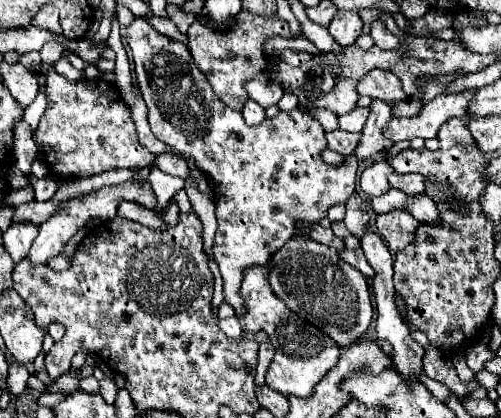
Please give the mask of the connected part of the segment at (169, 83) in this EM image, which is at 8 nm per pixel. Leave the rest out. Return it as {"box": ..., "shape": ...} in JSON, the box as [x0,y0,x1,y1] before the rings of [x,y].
{"box":[127,19,357,315],"shape":[[[137,19],[127,31],[127,43],[133,51],[133,67],[135,67],[135,77],[137,77],[137,85],[139,85],[139,91],[141,91],[141,97],[143,101],[147,103],[147,109],[149,109],[149,125],[151,125],[151,131],[155,133],[157,139],[161,139],[163,143],[167,143],[171,149],[183,153],[183,155],[189,155],[195,159],[197,163],[197,169],[201,169],[203,173],[207,173],[213,183],[217,185],[214,189],[215,196],[215,215],[217,215],[217,233],[215,233],[215,241],[213,241],[213,257],[215,257],[215,263],[219,265],[219,271],[223,275],[223,293],[225,293],[225,301],[235,309],[237,315],[245,315],[245,305],[241,303],[241,295],[239,295],[239,285],[241,285],[241,279],[243,279],[243,273],[253,267],[253,265],[267,265],[269,263],[269,257],[281,249],[289,237],[295,235],[295,221],[297,219],[305,219],[305,221],[321,221],[323,217],[327,217],[327,209],[333,207],[333,205],[345,205],[345,199],[349,199],[349,195],[357,189],[355,187],[355,175],[357,175],[357,159],[353,155],[349,155],[345,159],[345,167],[331,167],[327,165],[323,159],[321,159],[321,151],[327,147],[327,139],[325,139],[325,131],[323,127],[319,125],[319,121],[315,121],[313,117],[309,115],[303,115],[299,109],[293,109],[289,113],[279,113],[277,117],[273,119],[265,119],[263,123],[259,123],[257,127],[249,127],[245,121],[243,121],[243,115],[239,111],[233,111],[229,107],[225,107],[225,103],[221,103],[221,99],[217,99],[217,95],[213,95],[213,87],[209,87],[209,81],[205,79],[205,75],[201,75],[201,71],[197,69],[197,65],[193,63],[191,59],[191,53],[187,49],[185,43],[181,41],[175,41],[175,39],[169,39],[169,37],[163,37],[159,35],[145,19]]]}

